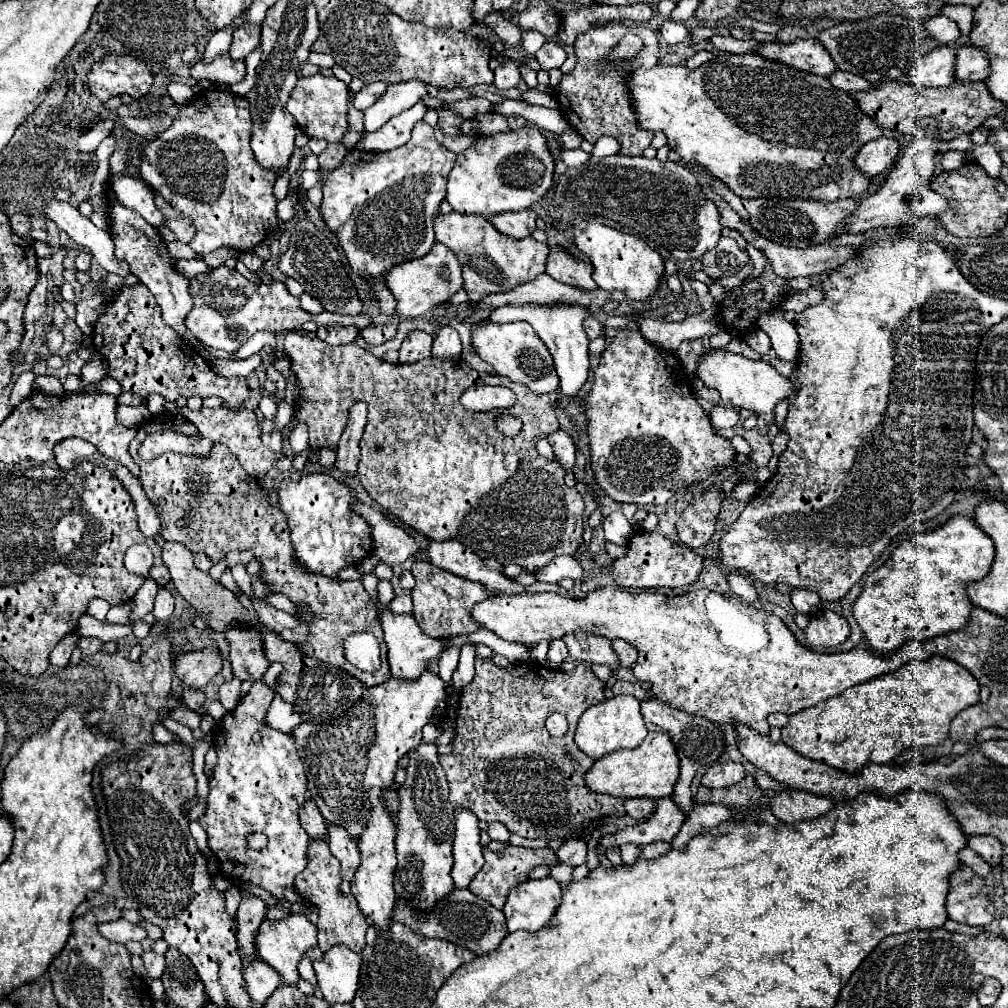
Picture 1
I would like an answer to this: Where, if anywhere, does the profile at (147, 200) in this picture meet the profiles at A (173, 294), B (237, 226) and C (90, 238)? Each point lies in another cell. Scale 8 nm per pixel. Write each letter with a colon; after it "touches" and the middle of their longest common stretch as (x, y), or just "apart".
A: touches (135, 212)
B: touches (146, 183)
C: apart

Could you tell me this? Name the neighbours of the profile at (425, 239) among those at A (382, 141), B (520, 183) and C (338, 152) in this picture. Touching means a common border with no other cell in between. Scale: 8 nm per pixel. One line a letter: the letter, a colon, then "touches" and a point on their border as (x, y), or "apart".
A: touches (392, 148)
B: touches (448, 174)
C: touches (338, 166)

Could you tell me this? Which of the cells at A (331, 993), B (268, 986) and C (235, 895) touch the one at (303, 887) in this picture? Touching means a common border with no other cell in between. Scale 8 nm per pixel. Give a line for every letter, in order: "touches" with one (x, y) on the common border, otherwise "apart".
A: touches (345, 946)
B: apart
C: apart

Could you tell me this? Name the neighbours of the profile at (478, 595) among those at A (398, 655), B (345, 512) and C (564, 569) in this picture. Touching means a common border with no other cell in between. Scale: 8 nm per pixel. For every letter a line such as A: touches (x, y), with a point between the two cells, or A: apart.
A: touches (423, 631)
B: apart
C: apart

